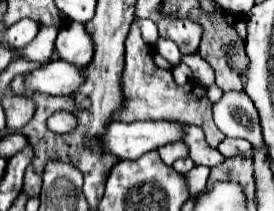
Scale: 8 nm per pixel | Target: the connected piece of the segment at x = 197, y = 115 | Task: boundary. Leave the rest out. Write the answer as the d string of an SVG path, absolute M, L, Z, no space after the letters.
M138 20L132 22L128 38L126 38L126 64L122 72L122 94L124 104L120 110L112 114L112 122L136 122L136 120L172 120L172 122L186 122L196 124L204 130L206 142L212 148L218 148L224 134L214 126L212 120L212 104L206 100L206 88L202 84L184 84L178 86L172 78L170 70L160 70L152 62L152 46L148 46L140 36Z

